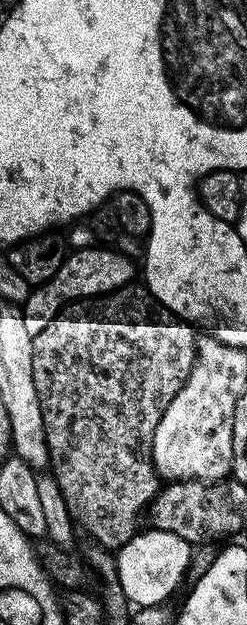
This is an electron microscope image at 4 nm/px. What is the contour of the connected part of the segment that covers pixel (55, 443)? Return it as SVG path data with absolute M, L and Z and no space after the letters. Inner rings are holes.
M129 283L123 289L115 289L113 293L103 293L101 297L86 297L82 301L74 301L72 304L64 306L60 314L54 319L50 319L50 323L46 323L46 327L42 327L40 334L32 338L32 377L38 393L38 401L40 401L42 419L44 419L51 476L54 477L62 491L73 522L83 532L85 529L93 537L91 540L97 546L103 546L109 551L119 550L120 546L126 544L131 537L136 536L138 532L136 524L142 521L142 514L151 505L161 488L162 481L153 467L152 461L154 431L157 430L158 423L161 421L162 415L165 414L166 407L170 405L171 399L185 385L196 362L198 333L195 331L197 332L197 330L189 322L177 317L167 307L161 305L148 292L147 288L137 285Z

